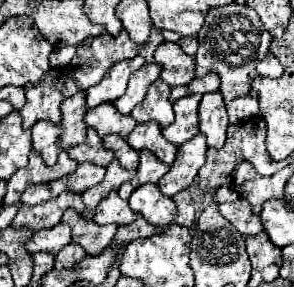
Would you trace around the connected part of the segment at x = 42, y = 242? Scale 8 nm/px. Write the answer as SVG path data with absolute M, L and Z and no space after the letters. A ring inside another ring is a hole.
M61 222L53 228L41 228L33 232L33 236L27 240L25 246L31 254L41 252L41 250L57 254L57 250L61 250L61 246L67 246L69 242L71 242L71 228Z

